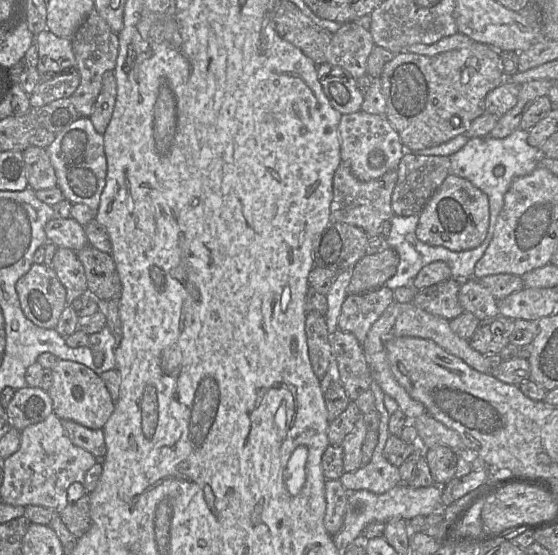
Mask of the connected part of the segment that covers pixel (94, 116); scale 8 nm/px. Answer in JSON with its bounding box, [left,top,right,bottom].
[89,71,117,135]

